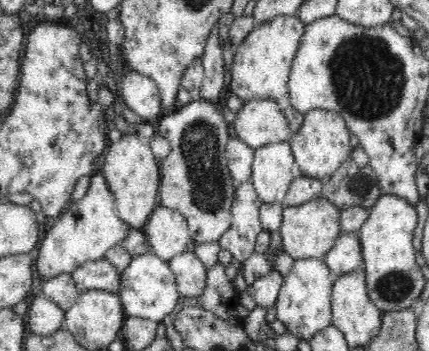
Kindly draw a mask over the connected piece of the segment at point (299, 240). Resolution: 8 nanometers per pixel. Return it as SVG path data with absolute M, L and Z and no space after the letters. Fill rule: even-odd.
M323 196L307 201L301 206L283 208L283 220L279 226L283 238L283 252L293 257L295 261L305 258L323 260L333 249L336 238L341 233L341 210Z

